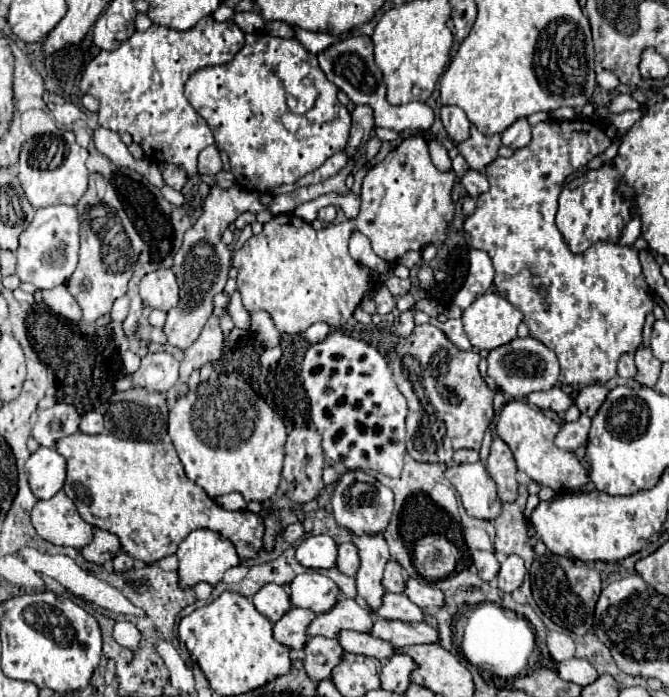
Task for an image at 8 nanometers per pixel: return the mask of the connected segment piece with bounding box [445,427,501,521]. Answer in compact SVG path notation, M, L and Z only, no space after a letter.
M489 427L481 445L481 461L449 467L445 477L451 481L451 485L457 489L461 503L467 511L467 515L475 519L495 521L501 515L501 499L497 497L495 483L485 471L483 459L489 455L489 447L493 441L493 429Z

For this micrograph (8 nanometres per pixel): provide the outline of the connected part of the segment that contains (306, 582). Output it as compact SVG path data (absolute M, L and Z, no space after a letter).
M315 571L297 575L291 581L289 589L291 589L291 603L295 607L311 609L317 615L331 611L339 595L337 583Z

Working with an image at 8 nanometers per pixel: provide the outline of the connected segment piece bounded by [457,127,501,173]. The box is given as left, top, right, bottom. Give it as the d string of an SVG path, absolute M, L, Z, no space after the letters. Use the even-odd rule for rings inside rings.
M471 127L471 137L457 149L473 171L483 173L485 167L499 157L499 147L501 147L501 135L485 137L475 127Z

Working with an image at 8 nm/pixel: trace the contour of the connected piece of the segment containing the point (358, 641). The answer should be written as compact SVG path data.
M341 631L339 635L339 643L347 653L355 653L355 655L367 655L367 657L375 657L379 661L383 659L391 659L395 655L395 649L391 643L377 639L369 633L357 633L357 631Z

